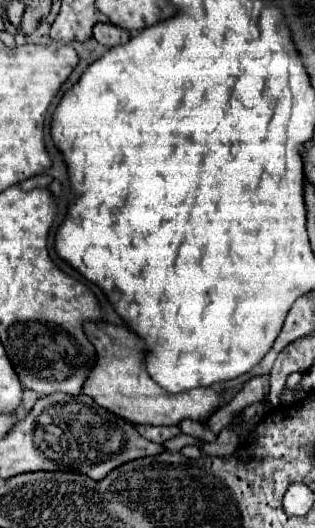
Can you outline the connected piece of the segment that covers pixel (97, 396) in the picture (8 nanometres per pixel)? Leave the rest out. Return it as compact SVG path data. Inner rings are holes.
M84 323L84 333L96 349L96 365L82 385L82 393L92 397L96 405L108 409L110 413L132 421L150 425L178 425L180 419L206 421L214 409L222 403L222 395L210 387L198 387L182 393L168 393L158 383L154 383L146 371L144 361L144 341L138 339L130 329L110 325L110 323Z

